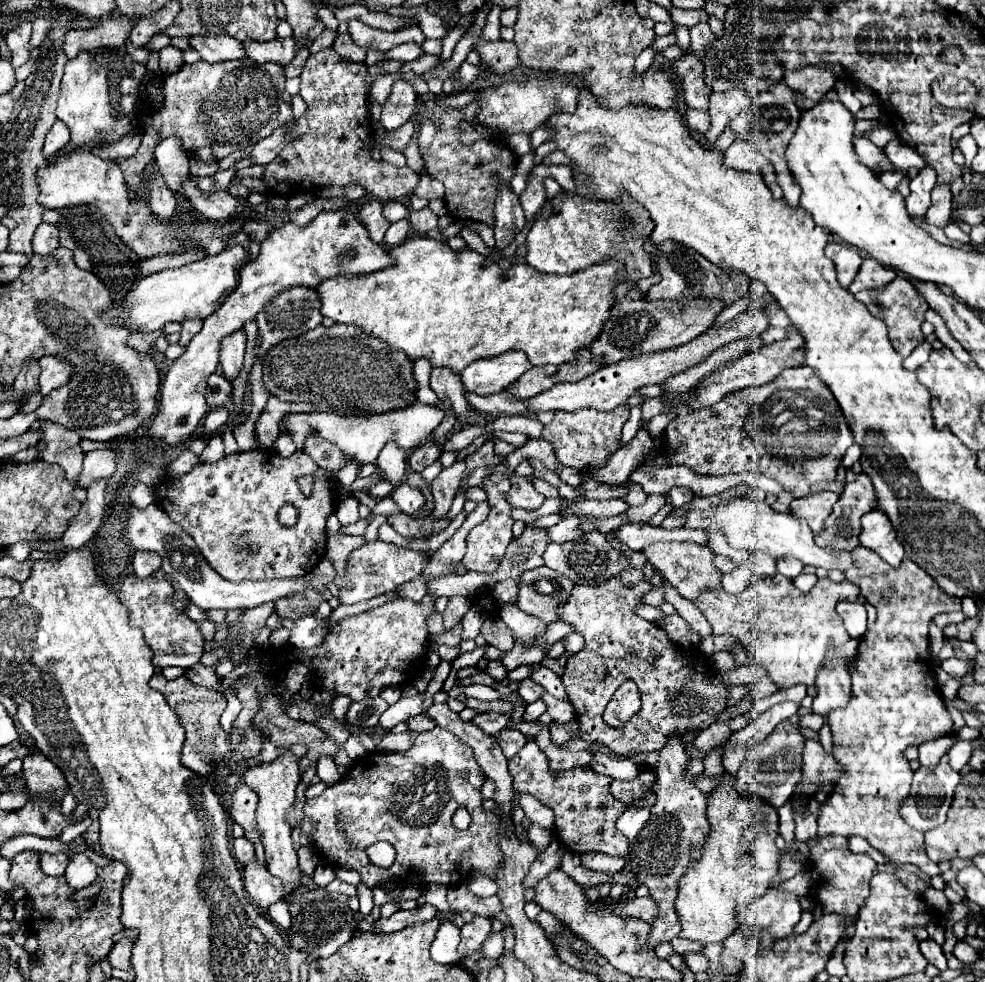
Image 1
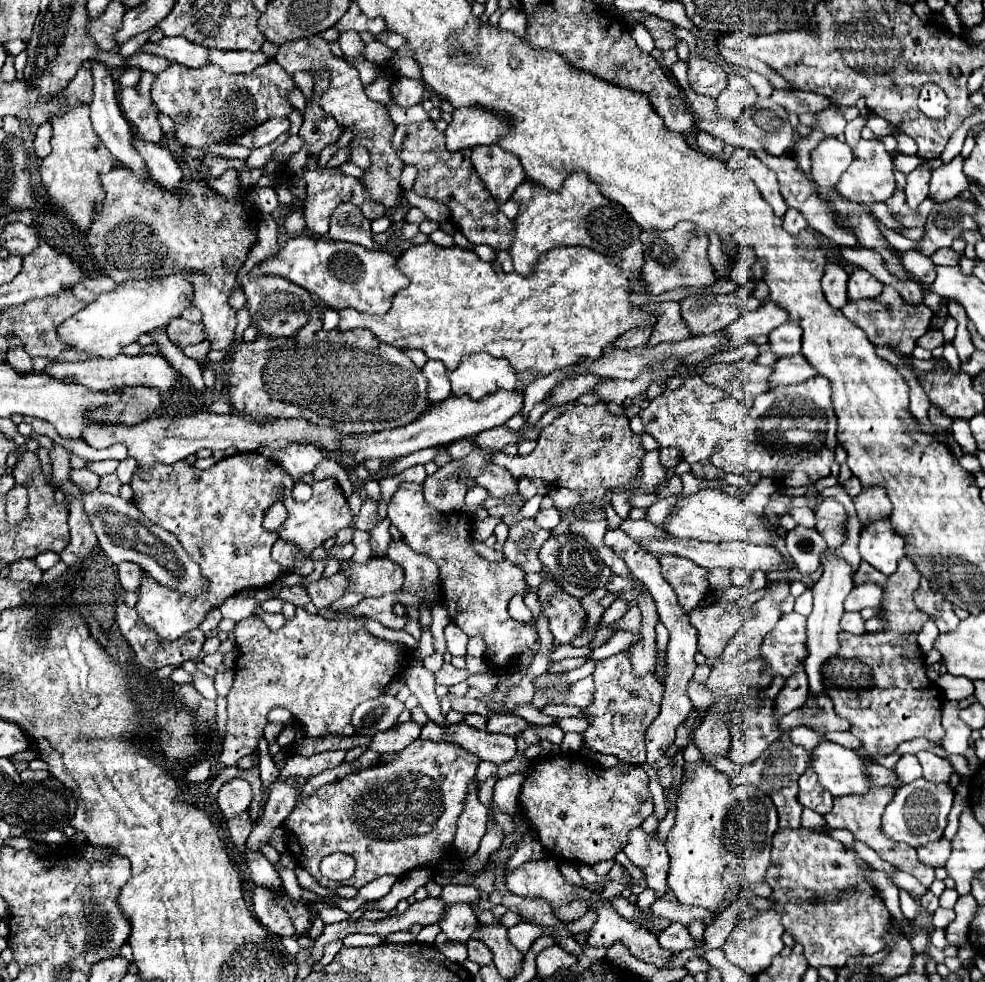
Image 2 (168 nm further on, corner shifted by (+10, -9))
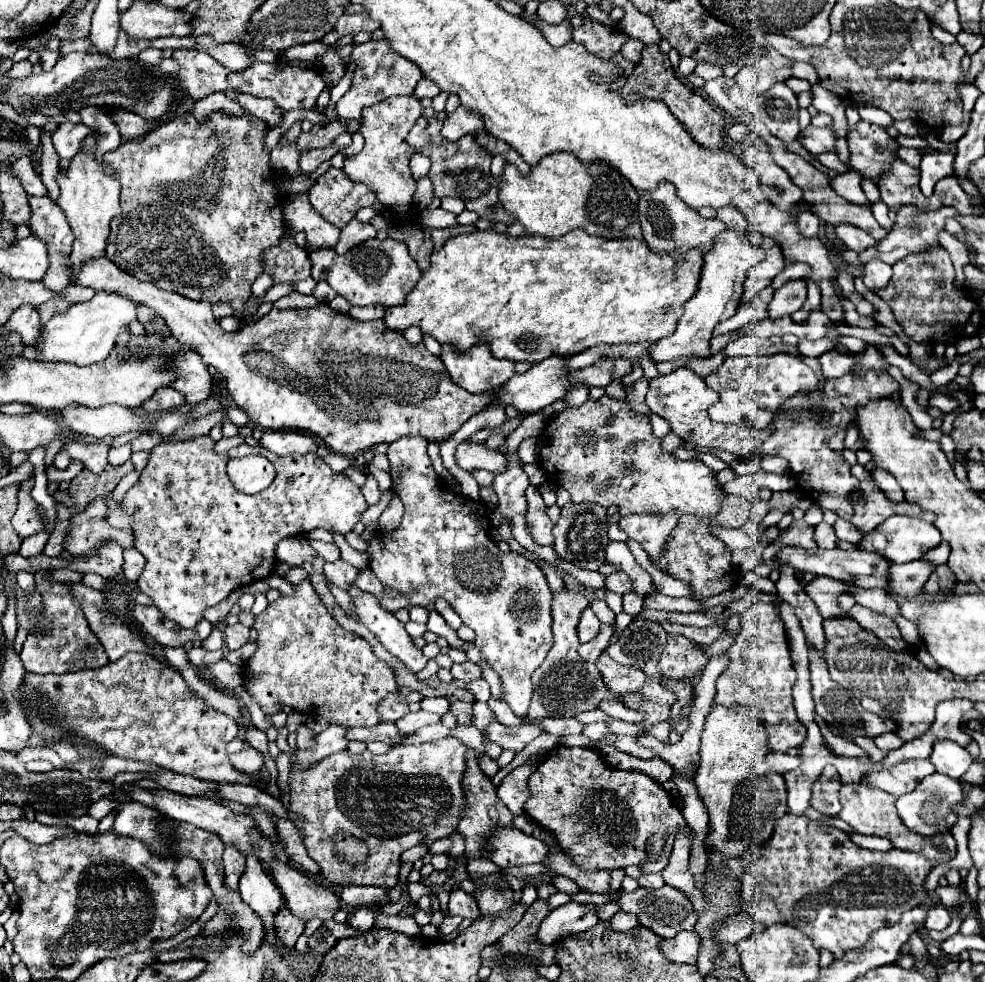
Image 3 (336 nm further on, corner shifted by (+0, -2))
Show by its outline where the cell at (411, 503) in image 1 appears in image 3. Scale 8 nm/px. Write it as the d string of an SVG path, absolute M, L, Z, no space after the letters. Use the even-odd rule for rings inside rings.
M404 436L404 438L400 438L400 440L396 440L396 442L390 444L388 458L390 458L390 462L392 462L392 474L398 476L398 482L400 482L400 492L398 492L398 494L400 494L400 498L402 498L402 502L404 502L406 512L404 512L402 524L400 524L396 530L392 530L392 532L382 532L382 534L380 534L380 530L374 532L374 536L372 536L372 540L368 542L368 548L366 548L366 554L368 554L368 558L370 558L370 570L374 570L374 574L378 576L378 580L380 580L384 586L388 586L388 588L392 588L394 592L406 596L406 598L410 600L412 606L424 606L424 608L426 608L426 606L434 604L436 598L448 600L450 606L460 614L462 622L474 630L474 634L476 634L474 644L480 648L482 658L484 658L484 660L496 670L496 674L500 676L502 688L504 688L504 700L506 700L506 704L512 708L512 712L514 712L516 716L522 716L522 718L524 718L524 716L528 714L528 706L530 706L530 698L532 698L532 682L530 682L530 676L532 676L532 672L544 662L548 650L552 648L552 614L550 614L552 590L550 590L550 586L548 586L548 582L546 582L544 572L542 572L532 560L528 560L528 558L524 558L524 556L518 556L518 554L504 554L504 552L500 552L497 542L494 542L494 538L492 538L492 526L487 505L482 504L481 500L474 501L466 496L462 496L462 494L454 494L454 492L446 486L446 482L440 480L440 478L434 474L432 462L430 462L430 458L428 458L428 454L426 454L426 446L428 446L428 440L416 438L416 436Z

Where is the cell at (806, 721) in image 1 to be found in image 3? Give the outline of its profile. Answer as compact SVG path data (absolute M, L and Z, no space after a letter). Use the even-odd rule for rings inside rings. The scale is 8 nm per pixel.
M890 732L890 734L882 734L882 736L878 736L876 738L876 746L880 748L880 750L894 750L894 748L900 748L904 744L904 740L898 736L898 734L894 734L894 732Z

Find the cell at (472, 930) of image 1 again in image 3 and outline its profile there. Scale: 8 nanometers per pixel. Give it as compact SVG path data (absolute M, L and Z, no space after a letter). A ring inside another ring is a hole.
M462 888L453 889L450 892L448 913L454 916L462 916L462 918L472 918L472 920L476 920L480 916L476 898L472 894L464 892Z

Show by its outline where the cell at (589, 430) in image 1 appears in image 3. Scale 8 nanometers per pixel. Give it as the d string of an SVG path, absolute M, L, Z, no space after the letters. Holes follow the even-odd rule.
M602 396L602 398L598 398L598 400L588 400L586 404L582 404L582 406L578 406L578 408L566 408L564 412L556 414L554 418L551 417L547 421L541 436L548 436L548 440L541 446L540 464L544 466L544 470L546 470L548 474L554 476L554 480L559 482L560 486L568 490L570 496L572 496L572 502L576 502L576 504L586 500L586 502L596 502L596 504L606 506L606 508L616 506L618 512L620 512L620 516L628 516L628 514L646 514L646 512L652 512L652 514L666 514L666 512L670 512L670 510L678 510L680 516L682 516L682 514L716 516L718 510L720 510L720 498L718 498L720 486L718 486L718 482L716 482L714 472L712 472L706 464L702 464L700 460L678 460L678 458L674 458L672 454L666 454L666 452L660 448L660 440L652 434L652 428L650 428L650 426L652 426L652 424L650 424L648 416L630 410L630 406L628 406L626 402L622 402L622 400L616 400L616 398L610 398L610 396Z

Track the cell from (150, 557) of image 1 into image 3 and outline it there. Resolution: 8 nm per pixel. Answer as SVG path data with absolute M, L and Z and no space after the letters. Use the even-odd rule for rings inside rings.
M130 548L130 550L124 550L124 576L132 582L136 582L144 570L144 564L146 564L146 558L136 550L136 548Z

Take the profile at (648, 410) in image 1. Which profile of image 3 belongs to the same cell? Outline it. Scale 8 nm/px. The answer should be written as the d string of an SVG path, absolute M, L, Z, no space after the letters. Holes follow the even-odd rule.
M650 414L650 422L652 422L656 438L664 438L666 434L670 434L670 426L668 426L668 422L664 418L660 418L656 414Z

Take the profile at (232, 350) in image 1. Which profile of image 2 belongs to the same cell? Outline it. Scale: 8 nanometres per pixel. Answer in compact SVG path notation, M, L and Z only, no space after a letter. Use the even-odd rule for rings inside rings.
M116 165L112 171L108 173L102 173L102 189L104 189L104 199L94 207L94 221L90 225L90 245L92 245L92 251L100 263L100 267L106 271L106 275L110 275L112 279L116 281L130 281L130 279L158 279L158 277L168 277L168 275L174 275L174 273L180 273L182 269L186 271L200 271L200 273L208 273L212 279L204 279L202 275L194 275L192 281L194 281L194 305L202 311L202 325L204 325L204 331L208 335L208 341L210 341L210 349L218 349L218 351L228 351L230 345L232 345L232 339L234 339L234 329L236 329L236 311L228 305L228 295L230 291L238 285L236 283L236 271L244 265L246 261L246 255L250 251L250 247L254 245L256 241L256 223L254 219L244 211L244 207L236 201L228 201L224 197L220 197L214 189L202 185L202 181L194 179L194 181L188 181L182 189L180 189L180 199L174 195L174 193L166 193L162 189L158 189L154 185L152 179L146 179L142 181L140 177L136 177L130 169L122 167L122 165Z

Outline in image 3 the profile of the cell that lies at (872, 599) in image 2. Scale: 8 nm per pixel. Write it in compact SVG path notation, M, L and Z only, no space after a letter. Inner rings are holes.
M916 560L910 564L896 564L890 568L890 584L888 592L902 594L906 598L914 598L914 594L926 584L934 566L926 560Z

